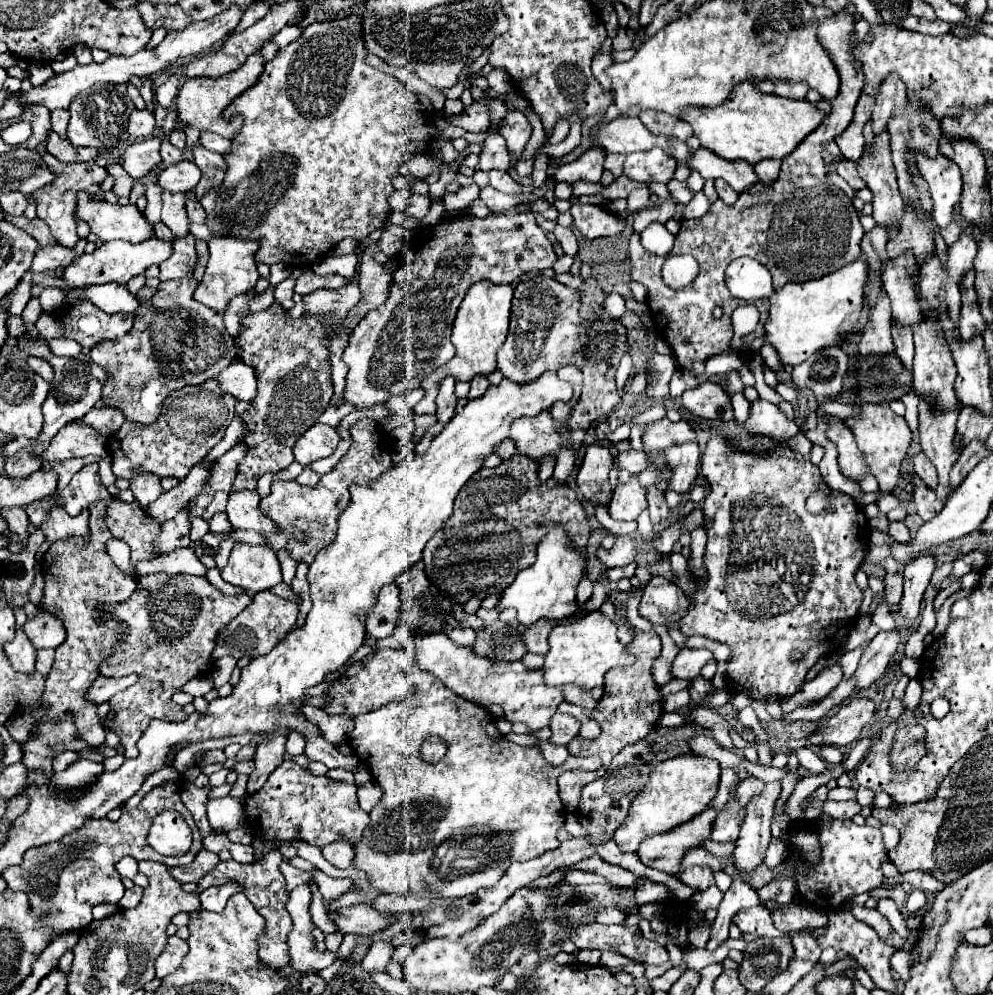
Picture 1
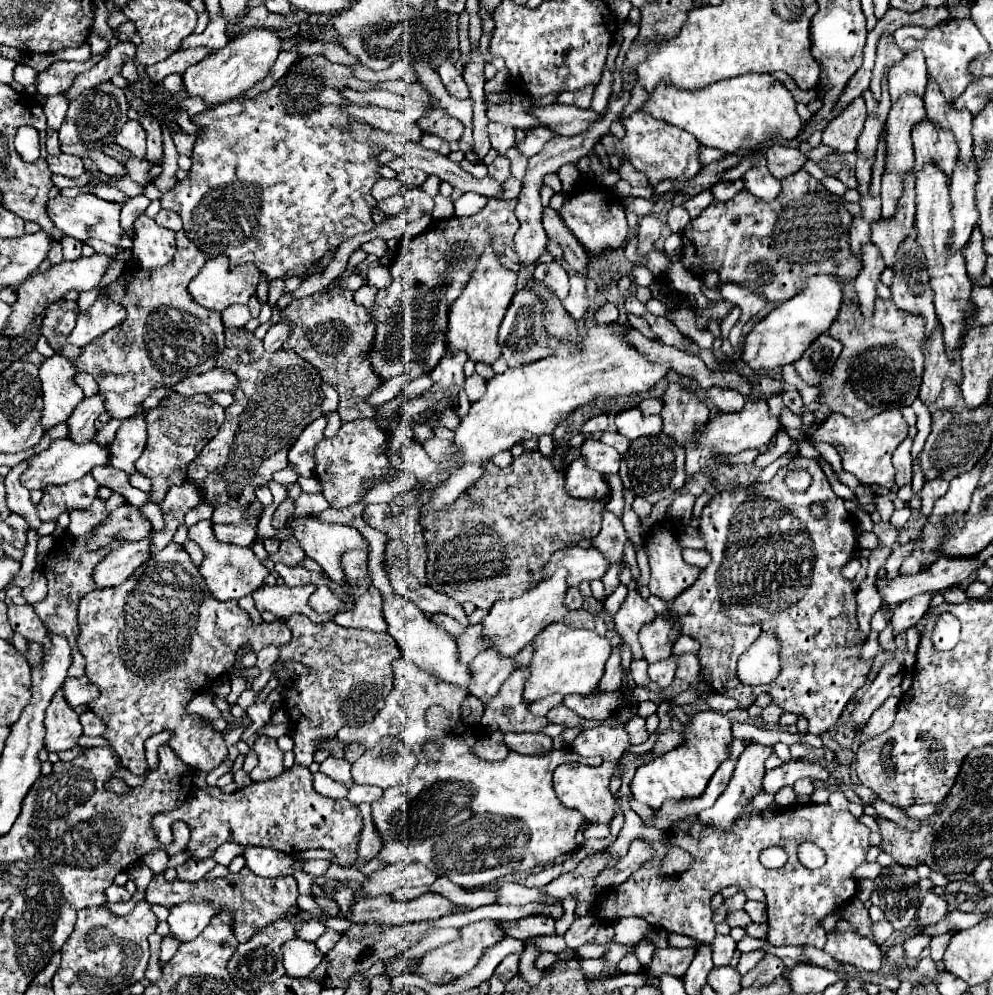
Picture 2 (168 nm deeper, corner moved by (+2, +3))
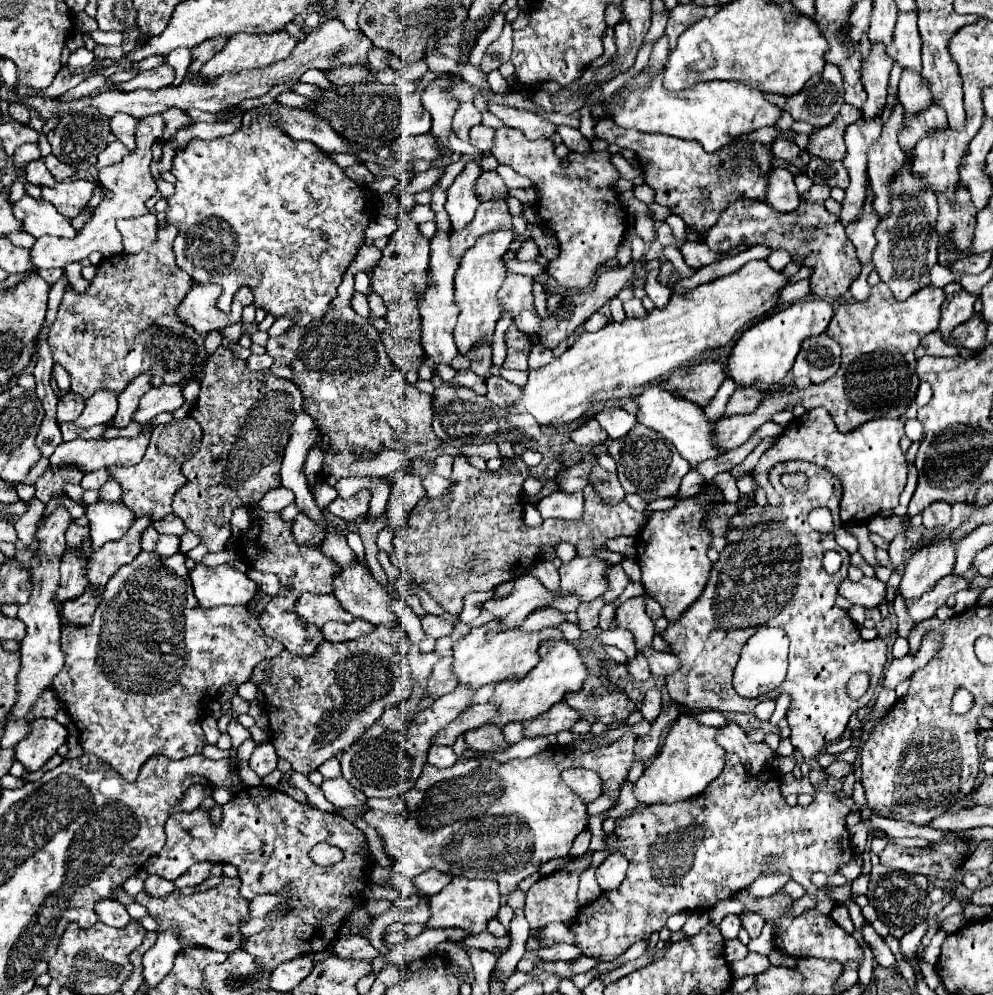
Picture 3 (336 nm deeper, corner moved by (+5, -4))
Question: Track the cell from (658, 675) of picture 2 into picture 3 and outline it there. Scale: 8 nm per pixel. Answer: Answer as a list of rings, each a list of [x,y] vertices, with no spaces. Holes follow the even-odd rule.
[[[648,690],[646,696],[644,696],[644,700],[638,706],[638,710],[642,712],[642,718],[648,720],[650,724],[658,718],[660,708],[662,708],[660,706],[660,690]]]

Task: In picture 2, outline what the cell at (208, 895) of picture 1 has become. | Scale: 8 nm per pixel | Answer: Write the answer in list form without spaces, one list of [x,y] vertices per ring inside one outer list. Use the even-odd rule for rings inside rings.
[[[191,901],[175,905],[169,911],[171,913],[167,923],[171,927],[171,933],[185,943],[193,941],[211,923],[217,907],[211,901]]]

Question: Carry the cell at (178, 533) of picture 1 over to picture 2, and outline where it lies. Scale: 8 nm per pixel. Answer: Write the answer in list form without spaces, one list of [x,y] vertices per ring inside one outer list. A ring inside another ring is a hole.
[[[151,539],[123,543],[123,549],[111,553],[95,567],[95,583],[99,589],[121,585],[137,567],[151,559]]]

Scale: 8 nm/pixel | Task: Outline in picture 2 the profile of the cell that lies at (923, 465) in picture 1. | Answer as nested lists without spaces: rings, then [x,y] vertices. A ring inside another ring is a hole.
[[[927,479],[925,485],[923,485],[923,491],[921,491],[921,511],[923,515],[931,513],[931,505],[935,503],[935,497],[947,493],[947,481],[941,481],[941,479]]]

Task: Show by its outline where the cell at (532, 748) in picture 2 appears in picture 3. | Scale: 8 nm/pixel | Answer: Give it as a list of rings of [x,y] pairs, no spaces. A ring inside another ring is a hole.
[[[484,724],[480,728],[468,730],[464,732],[464,742],[468,744],[470,750],[476,752],[488,752],[488,754],[496,754],[496,752],[504,752],[510,744],[504,740],[502,730],[492,726],[492,724]]]

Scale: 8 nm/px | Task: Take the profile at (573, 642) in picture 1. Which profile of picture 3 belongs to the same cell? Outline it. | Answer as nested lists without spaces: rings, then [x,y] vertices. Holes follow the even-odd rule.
[[[550,640],[544,646],[540,646],[540,662],[524,680],[518,680],[516,684],[496,684],[492,698],[488,700],[492,706],[496,706],[496,716],[490,720],[496,726],[506,726],[508,722],[528,722],[534,720],[538,714],[548,712],[554,704],[564,700],[566,692],[580,692],[584,678],[588,674],[586,666],[580,660],[578,650],[568,644],[566,640]]]

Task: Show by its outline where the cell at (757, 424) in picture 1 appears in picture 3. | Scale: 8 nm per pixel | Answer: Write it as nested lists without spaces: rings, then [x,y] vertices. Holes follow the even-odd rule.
[[[660,386],[646,388],[642,394],[638,394],[634,398],[634,402],[638,406],[638,412],[636,412],[638,422],[652,428],[652,430],[656,430],[656,432],[660,432],[662,436],[666,436],[676,446],[680,456],[690,462],[690,466],[696,466],[698,462],[708,460],[708,458],[716,458],[720,454],[716,450],[716,446],[712,444],[714,424],[704,418],[700,406],[696,406],[688,400],[678,400],[672,394],[664,392]]]

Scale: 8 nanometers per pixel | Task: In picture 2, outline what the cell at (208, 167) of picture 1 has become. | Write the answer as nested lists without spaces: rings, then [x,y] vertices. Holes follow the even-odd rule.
[[[175,133],[175,135],[173,135],[173,141],[175,141],[175,147],[177,147],[177,151],[179,151],[181,155],[189,155],[189,157],[191,157],[197,137],[195,137],[195,135],[187,135],[187,133]]]

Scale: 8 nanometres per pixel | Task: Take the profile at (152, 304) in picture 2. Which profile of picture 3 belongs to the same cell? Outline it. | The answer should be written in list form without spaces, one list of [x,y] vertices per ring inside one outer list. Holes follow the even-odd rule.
[[[174,224],[158,226],[156,240],[136,254],[118,254],[104,258],[96,266],[96,276],[90,280],[90,286],[80,294],[74,292],[68,284],[58,306],[56,320],[50,328],[50,350],[54,362],[64,366],[72,378],[72,392],[82,398],[92,396],[100,388],[112,388],[114,392],[124,392],[124,388],[140,374],[144,368],[152,368],[152,376],[162,378],[166,384],[178,384],[186,374],[204,360],[204,334],[192,332],[186,324],[176,320],[176,308],[192,288],[186,272],[180,272],[172,256],[172,240],[178,230]]]

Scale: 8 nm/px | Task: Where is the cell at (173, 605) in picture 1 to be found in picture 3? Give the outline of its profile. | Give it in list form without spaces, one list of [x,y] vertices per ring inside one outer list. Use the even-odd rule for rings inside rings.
[[[140,550],[140,554],[126,566],[122,566],[112,578],[110,582],[106,584],[104,592],[102,592],[102,600],[98,602],[96,606],[96,612],[92,616],[92,624],[86,628],[62,628],[62,638],[60,638],[60,648],[62,652],[66,654],[66,660],[64,660],[64,666],[62,670],[56,674],[54,682],[52,682],[52,688],[56,688],[56,692],[60,694],[62,702],[64,702],[64,708],[68,710],[70,718],[76,722],[78,730],[80,730],[80,746],[84,750],[84,754],[94,754],[98,756],[102,762],[110,764],[112,768],[116,768],[116,772],[120,776],[124,776],[124,780],[128,782],[134,782],[136,776],[138,776],[138,770],[140,766],[152,758],[152,756],[168,756],[172,760],[180,760],[180,758],[186,758],[186,756],[192,756],[192,754],[200,754],[204,744],[206,744],[206,738],[204,738],[204,732],[202,732],[202,726],[200,726],[200,720],[204,718],[204,712],[208,708],[208,704],[212,700],[216,700],[218,696],[218,690],[224,686],[224,684],[232,684],[232,686],[240,686],[244,684],[250,674],[252,674],[252,668],[260,662],[260,660],[266,660],[266,658],[274,658],[282,652],[280,644],[276,644],[276,640],[264,636],[260,624],[258,624],[258,618],[254,614],[250,614],[246,610],[246,606],[222,606],[222,608],[212,608],[212,610],[204,610],[204,608],[198,608],[196,604],[196,596],[192,592],[192,584],[188,580],[188,570],[184,566],[186,558],[182,554],[174,554],[174,556],[168,556],[168,558],[162,558],[154,552],[146,552],[146,550]]]

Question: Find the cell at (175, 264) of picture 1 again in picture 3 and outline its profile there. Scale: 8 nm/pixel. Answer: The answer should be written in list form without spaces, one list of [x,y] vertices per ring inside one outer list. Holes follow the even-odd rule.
[[[144,214],[130,220],[116,220],[116,228],[122,234],[124,252],[140,252],[156,240],[158,220],[154,214]]]

